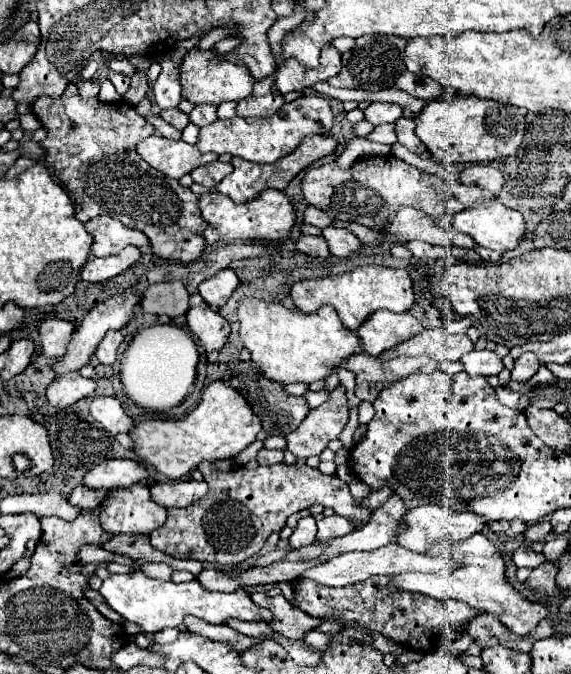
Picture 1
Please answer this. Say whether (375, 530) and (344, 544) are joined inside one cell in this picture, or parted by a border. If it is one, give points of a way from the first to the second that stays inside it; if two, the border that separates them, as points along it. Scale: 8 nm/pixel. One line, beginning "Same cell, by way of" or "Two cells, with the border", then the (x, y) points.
Same cell, by way of (359, 540)

